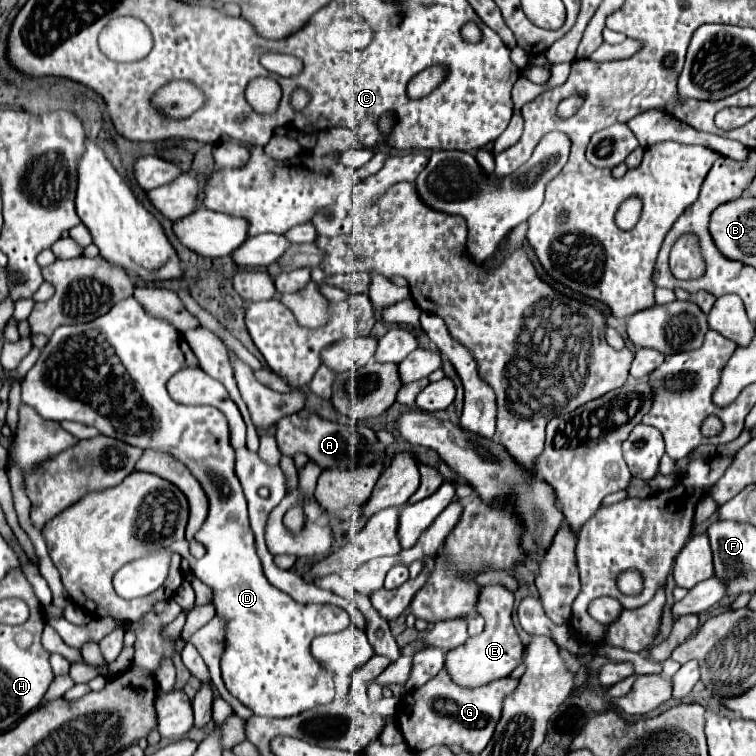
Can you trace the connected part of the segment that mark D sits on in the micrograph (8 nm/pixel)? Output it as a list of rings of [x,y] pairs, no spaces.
[[[125,298],[89,324],[57,328],[43,348],[41,358],[21,382],[21,402],[33,406],[47,420],[95,424],[95,428],[111,438],[119,438],[121,442],[143,450],[163,450],[185,464],[185,468],[199,480],[209,500],[207,520],[195,534],[195,540],[207,548],[207,554],[199,560],[193,558],[187,542],[175,542],[171,550],[179,552],[189,562],[195,576],[215,590],[213,604],[227,624],[227,646],[221,658],[221,672],[227,690],[251,708],[253,714],[267,718],[295,716],[319,704],[329,704],[335,696],[333,676],[311,656],[311,640],[319,634],[339,632],[347,628],[351,620],[347,612],[329,604],[299,604],[267,582],[261,560],[255,552],[245,496],[235,476],[235,452],[229,444],[227,418],[213,406],[177,404],[167,394],[167,380],[187,367],[196,368],[199,363],[185,338],[171,324],[151,318],[135,298]]]

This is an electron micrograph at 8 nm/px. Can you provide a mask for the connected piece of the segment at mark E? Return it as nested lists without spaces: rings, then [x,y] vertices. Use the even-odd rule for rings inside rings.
[[[501,584],[481,586],[477,612],[485,618],[485,630],[479,636],[469,638],[465,644],[445,654],[445,670],[449,672],[455,684],[463,688],[483,686],[493,680],[509,676],[519,666],[521,656],[523,656],[523,644],[513,628],[511,610],[513,610],[513,592],[509,592]]]

